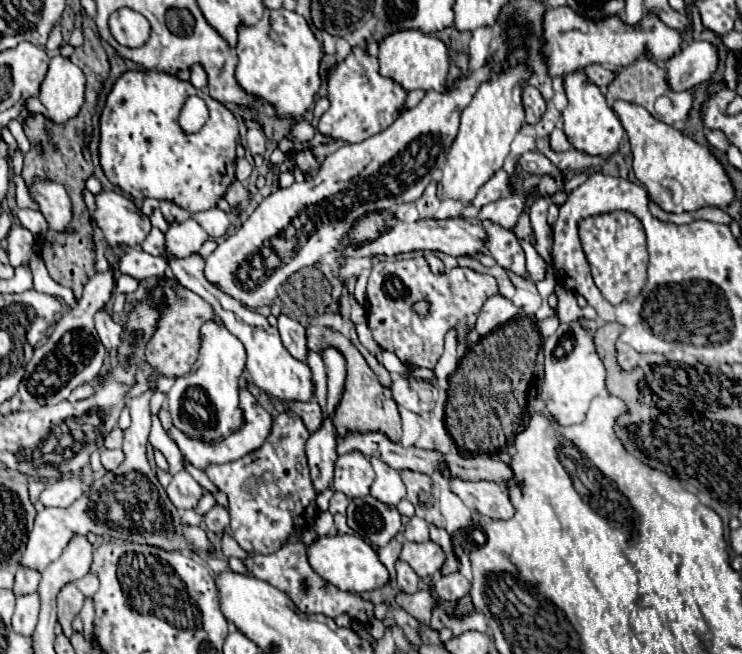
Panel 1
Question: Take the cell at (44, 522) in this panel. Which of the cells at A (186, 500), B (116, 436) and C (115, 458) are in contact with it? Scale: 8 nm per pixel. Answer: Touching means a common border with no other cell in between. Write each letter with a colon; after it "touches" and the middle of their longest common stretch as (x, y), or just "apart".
A: touches (171, 501)
B: touches (123, 439)
C: touches (120, 462)

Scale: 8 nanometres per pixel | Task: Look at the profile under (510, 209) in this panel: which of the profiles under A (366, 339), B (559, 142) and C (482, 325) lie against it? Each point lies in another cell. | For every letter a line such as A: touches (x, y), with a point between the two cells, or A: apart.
A: apart
B: apart
C: apart

